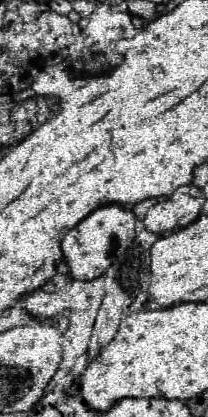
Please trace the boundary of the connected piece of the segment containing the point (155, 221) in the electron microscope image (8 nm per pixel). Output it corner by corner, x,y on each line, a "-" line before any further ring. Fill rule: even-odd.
172,199
164,203
156,203
148,209
142,227
150,233
168,233
176,225
176,213
174,213
174,203

